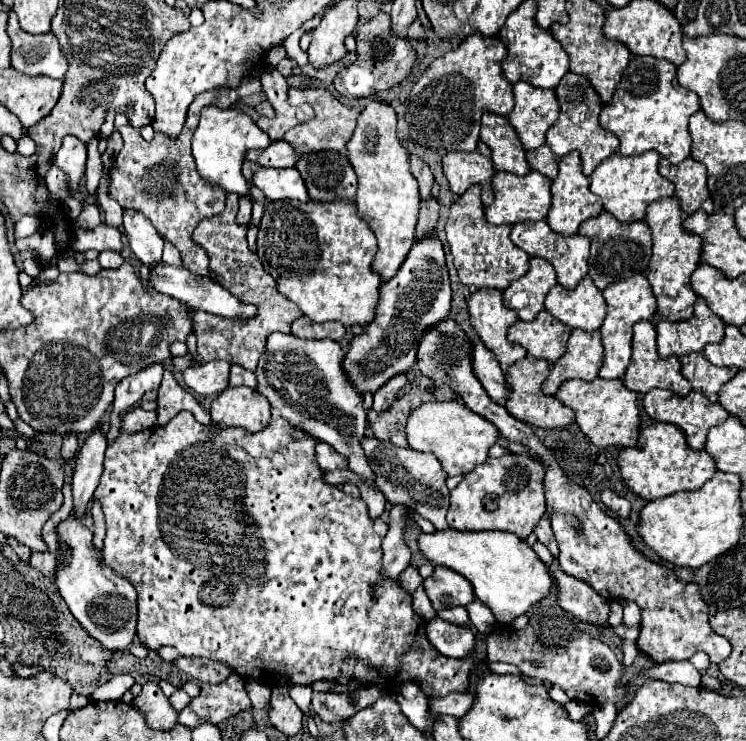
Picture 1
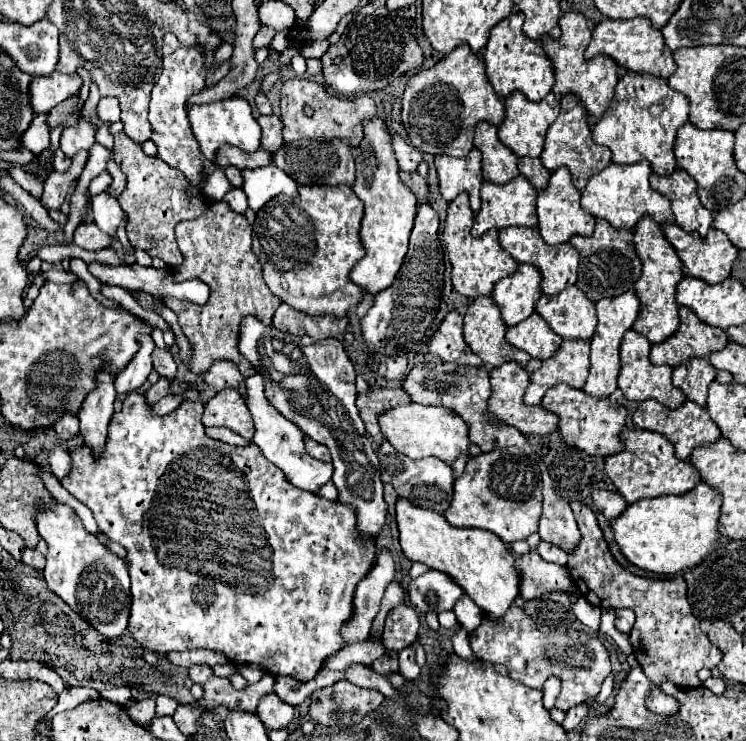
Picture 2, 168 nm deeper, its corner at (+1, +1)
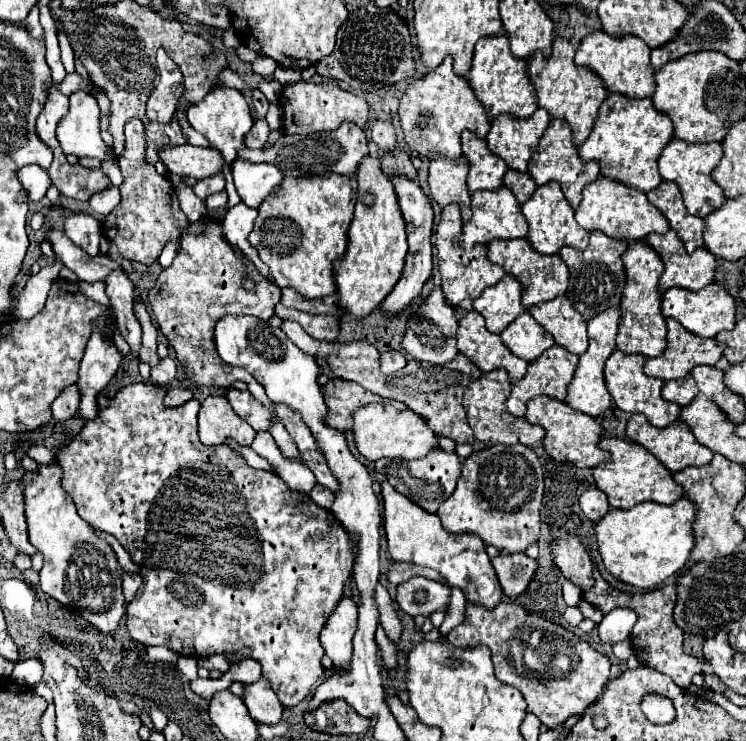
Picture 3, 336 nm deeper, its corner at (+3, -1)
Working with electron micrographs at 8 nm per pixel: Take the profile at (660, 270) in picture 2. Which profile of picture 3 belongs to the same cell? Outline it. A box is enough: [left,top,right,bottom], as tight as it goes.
[617,240,667,358]

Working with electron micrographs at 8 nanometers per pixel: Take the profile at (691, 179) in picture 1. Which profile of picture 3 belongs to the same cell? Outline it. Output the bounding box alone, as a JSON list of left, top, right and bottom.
[647,182,703,252]

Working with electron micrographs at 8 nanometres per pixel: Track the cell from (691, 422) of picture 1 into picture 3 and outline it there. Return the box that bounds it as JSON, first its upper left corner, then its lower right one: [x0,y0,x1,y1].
[627,414,713,472]

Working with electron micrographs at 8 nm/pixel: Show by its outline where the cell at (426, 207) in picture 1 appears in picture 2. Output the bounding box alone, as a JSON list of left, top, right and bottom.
[401,172,429,202]

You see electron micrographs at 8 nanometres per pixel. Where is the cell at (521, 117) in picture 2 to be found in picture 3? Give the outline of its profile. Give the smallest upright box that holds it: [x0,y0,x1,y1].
[487,108,549,172]

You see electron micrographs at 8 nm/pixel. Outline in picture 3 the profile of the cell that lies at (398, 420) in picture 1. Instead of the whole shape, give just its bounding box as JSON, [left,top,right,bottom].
[323,380,381,432]

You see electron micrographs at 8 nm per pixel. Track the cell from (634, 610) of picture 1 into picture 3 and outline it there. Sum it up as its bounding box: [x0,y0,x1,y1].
[597,608,637,644]

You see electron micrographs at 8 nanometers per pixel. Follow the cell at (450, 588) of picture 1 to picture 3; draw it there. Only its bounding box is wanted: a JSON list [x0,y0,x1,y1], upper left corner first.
[397,578,449,616]

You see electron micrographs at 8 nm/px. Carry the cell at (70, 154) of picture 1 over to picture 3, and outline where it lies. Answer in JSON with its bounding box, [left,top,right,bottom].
[57,92,109,158]

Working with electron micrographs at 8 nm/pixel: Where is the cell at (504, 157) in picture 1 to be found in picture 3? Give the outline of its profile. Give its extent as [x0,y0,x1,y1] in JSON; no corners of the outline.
[461,130,507,192]

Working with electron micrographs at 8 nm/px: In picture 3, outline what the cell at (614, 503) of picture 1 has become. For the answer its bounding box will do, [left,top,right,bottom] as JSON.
[579,488,609,522]

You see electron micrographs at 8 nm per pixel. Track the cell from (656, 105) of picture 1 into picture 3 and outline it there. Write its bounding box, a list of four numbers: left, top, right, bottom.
[579,92,673,192]

